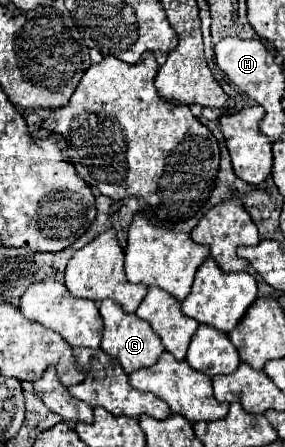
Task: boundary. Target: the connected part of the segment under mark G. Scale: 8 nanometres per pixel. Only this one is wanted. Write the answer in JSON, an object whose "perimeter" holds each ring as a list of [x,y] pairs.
{"perimeter":[[[106,299],[106,303],[100,303],[100,315],[104,319],[104,335],[102,335],[100,349],[104,353],[108,353],[110,357],[118,359],[126,373],[132,373],[132,371],[138,371],[144,367],[152,367],[160,359],[164,345],[158,339],[158,335],[152,333],[150,325],[146,321],[138,319],[136,315],[126,315],[116,303],[110,303],[110,299]]]}

